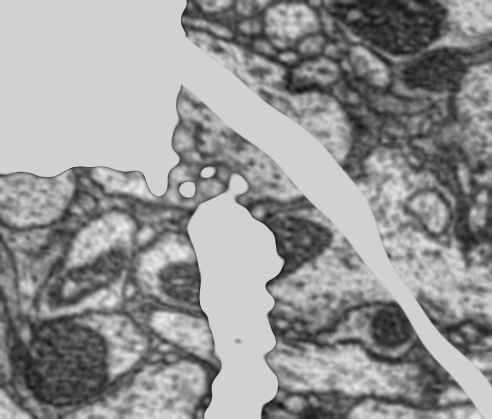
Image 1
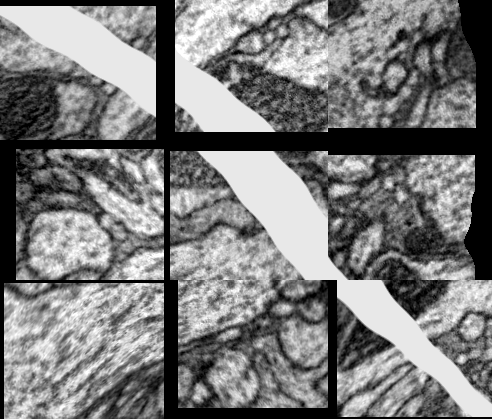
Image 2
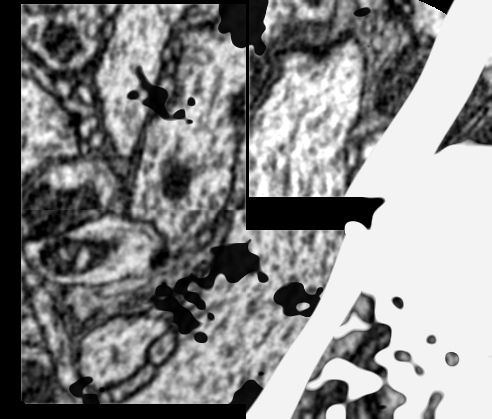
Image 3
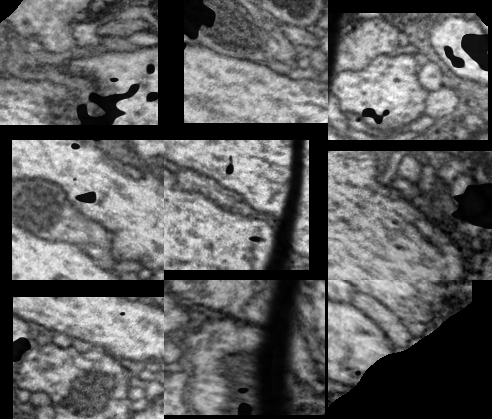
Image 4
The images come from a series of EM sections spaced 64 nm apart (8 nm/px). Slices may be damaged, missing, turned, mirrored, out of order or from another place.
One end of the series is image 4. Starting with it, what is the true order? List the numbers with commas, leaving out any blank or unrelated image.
4, 3, 1, 2

